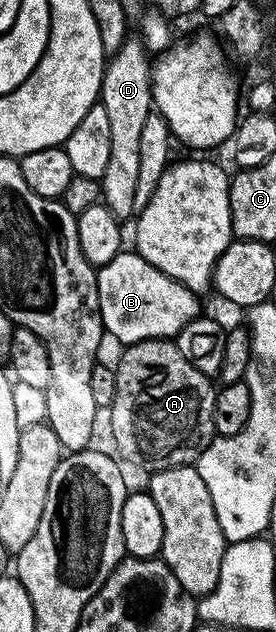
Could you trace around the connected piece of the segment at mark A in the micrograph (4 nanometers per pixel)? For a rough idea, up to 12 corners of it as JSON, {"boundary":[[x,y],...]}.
{"boundary":[[167,339],[131,343],[109,411],[145,473],[196,464],[214,380]]}

